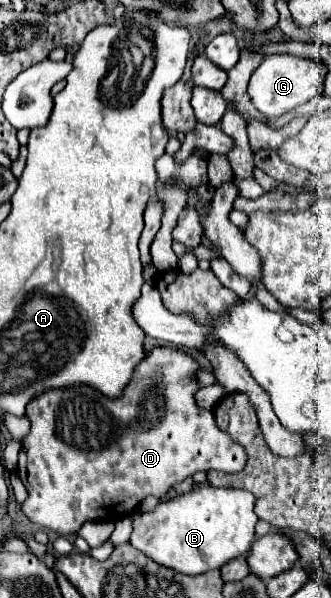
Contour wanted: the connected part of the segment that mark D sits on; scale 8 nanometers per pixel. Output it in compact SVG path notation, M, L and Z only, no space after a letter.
M168 347L152 349L134 369L134 377L118 399L108 399L90 387L70 387L48 391L32 399L26 407L26 417L32 427L22 439L18 477L22 479L28 497L22 503L22 513L36 525L72 535L86 521L118 521L132 515L144 497L164 497L174 483L192 477L198 471L238 473L246 465L246 451L228 433L216 427L212 411L204 411L194 403L194 393L200 389L194 373L198 363Z

